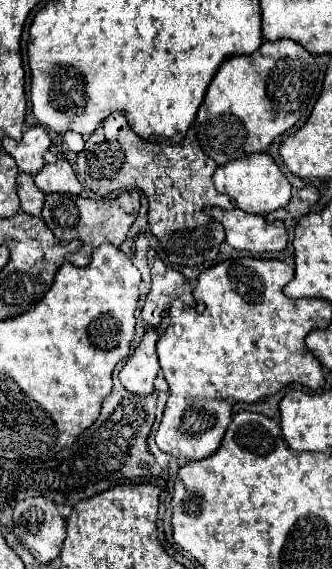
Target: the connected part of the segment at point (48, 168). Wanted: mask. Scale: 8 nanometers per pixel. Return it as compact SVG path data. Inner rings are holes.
M58 160L54 164L46 164L36 176L36 186L44 192L58 192L58 194L80 194L80 182L72 170L72 166L66 160Z

